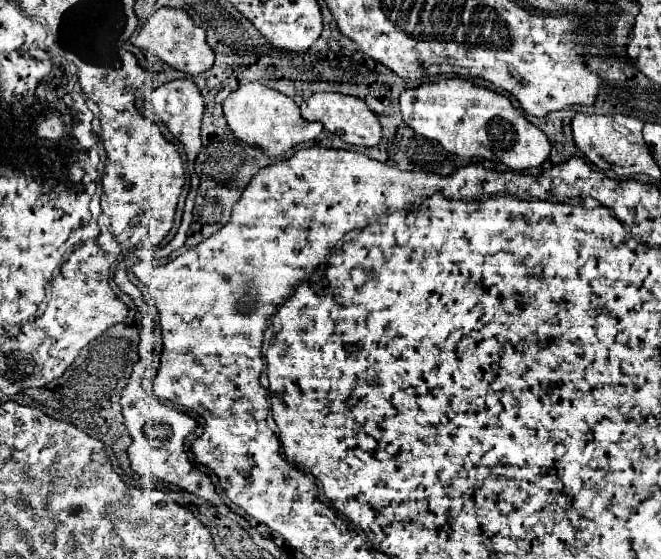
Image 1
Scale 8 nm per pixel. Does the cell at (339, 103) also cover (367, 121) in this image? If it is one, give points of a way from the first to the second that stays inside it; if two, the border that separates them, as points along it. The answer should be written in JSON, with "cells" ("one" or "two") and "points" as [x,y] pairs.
{"cells":"one","points":[[356,107]]}

